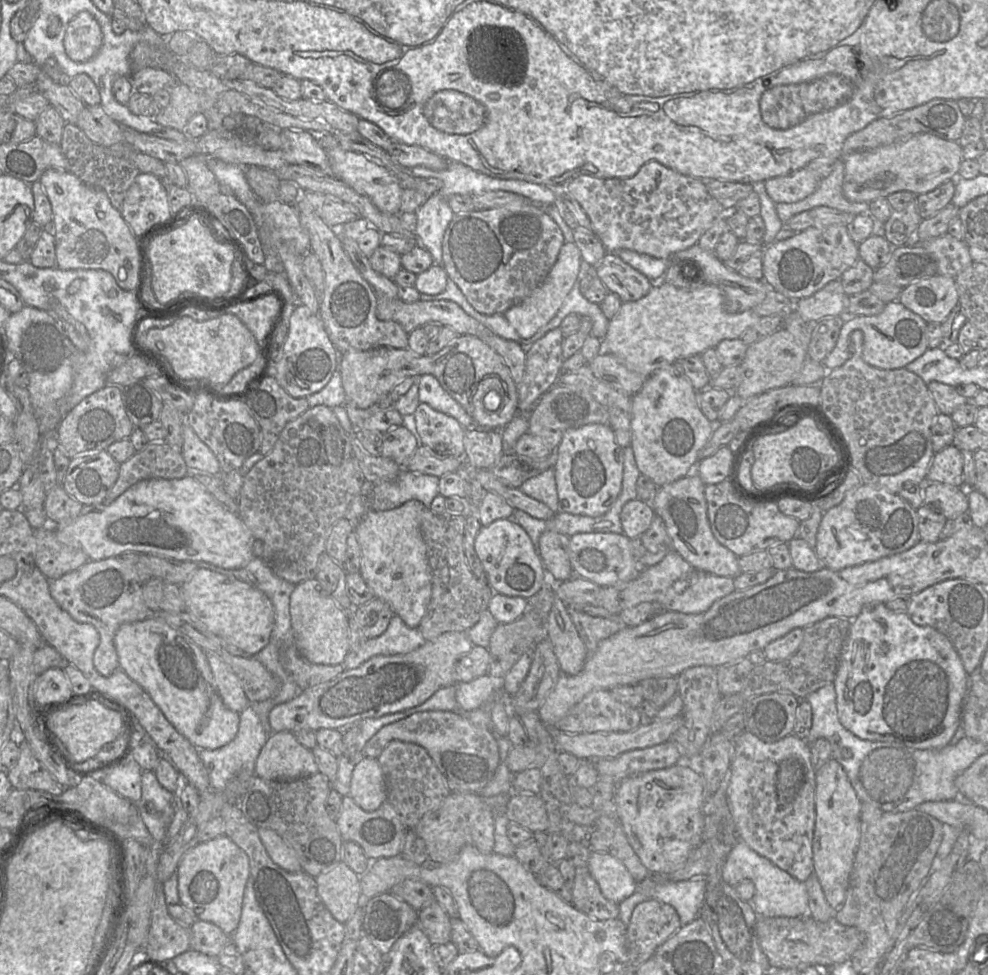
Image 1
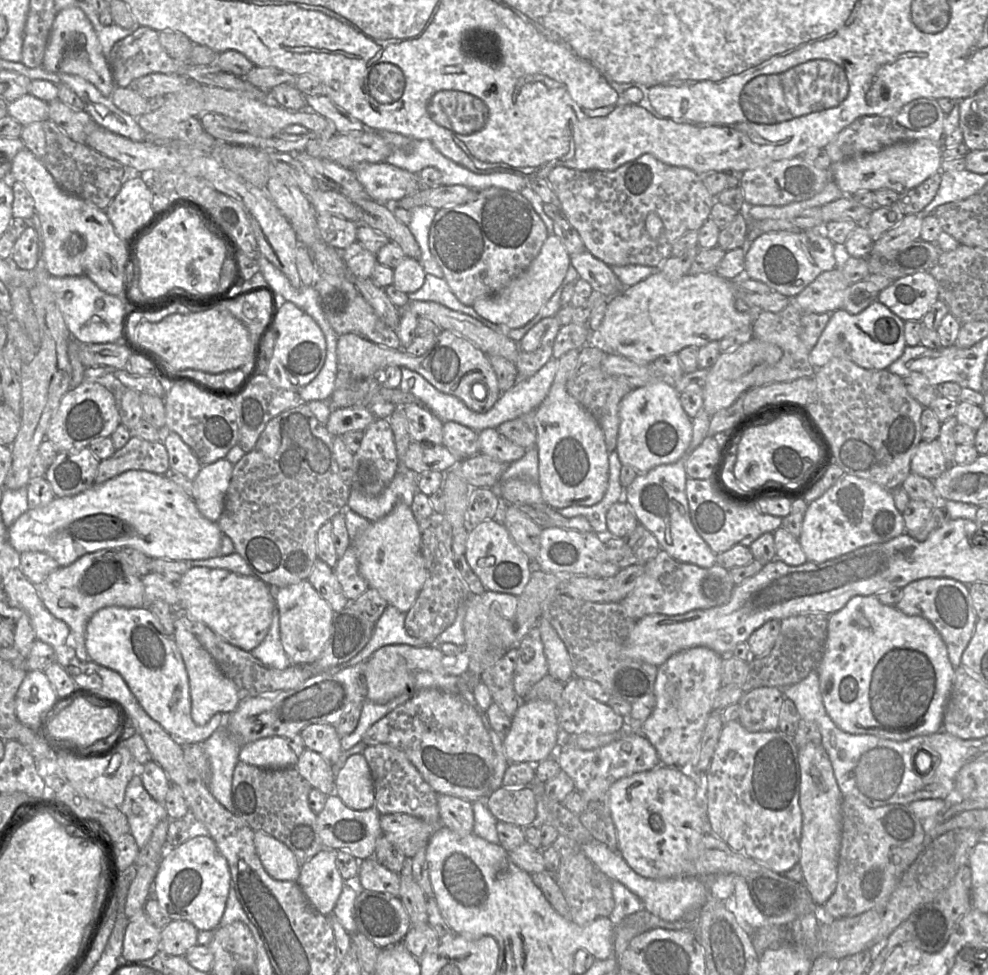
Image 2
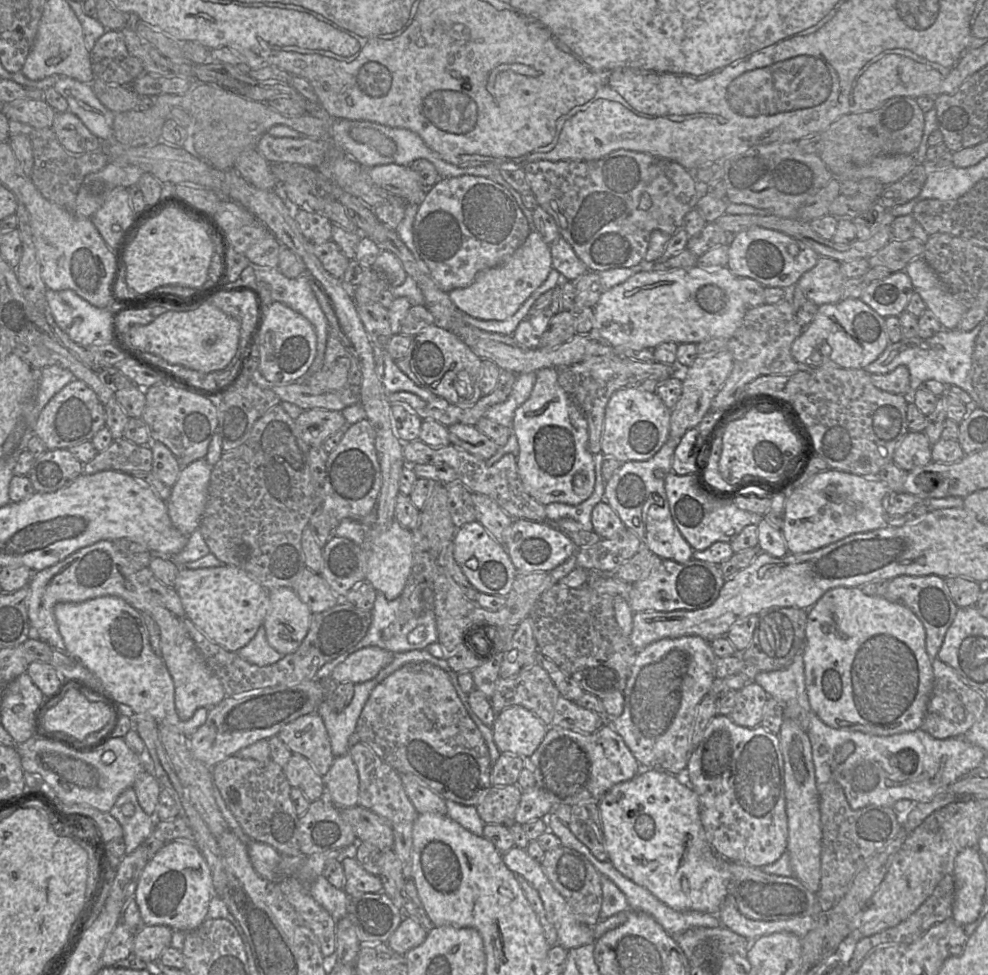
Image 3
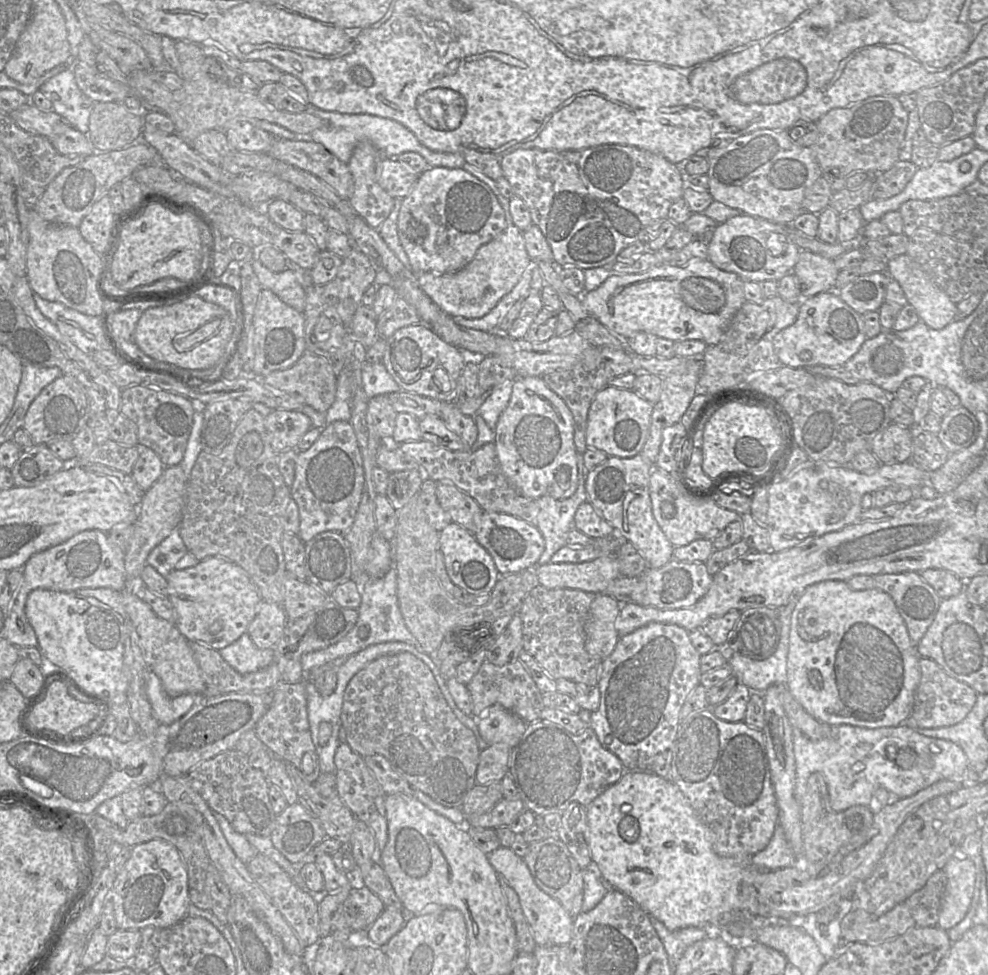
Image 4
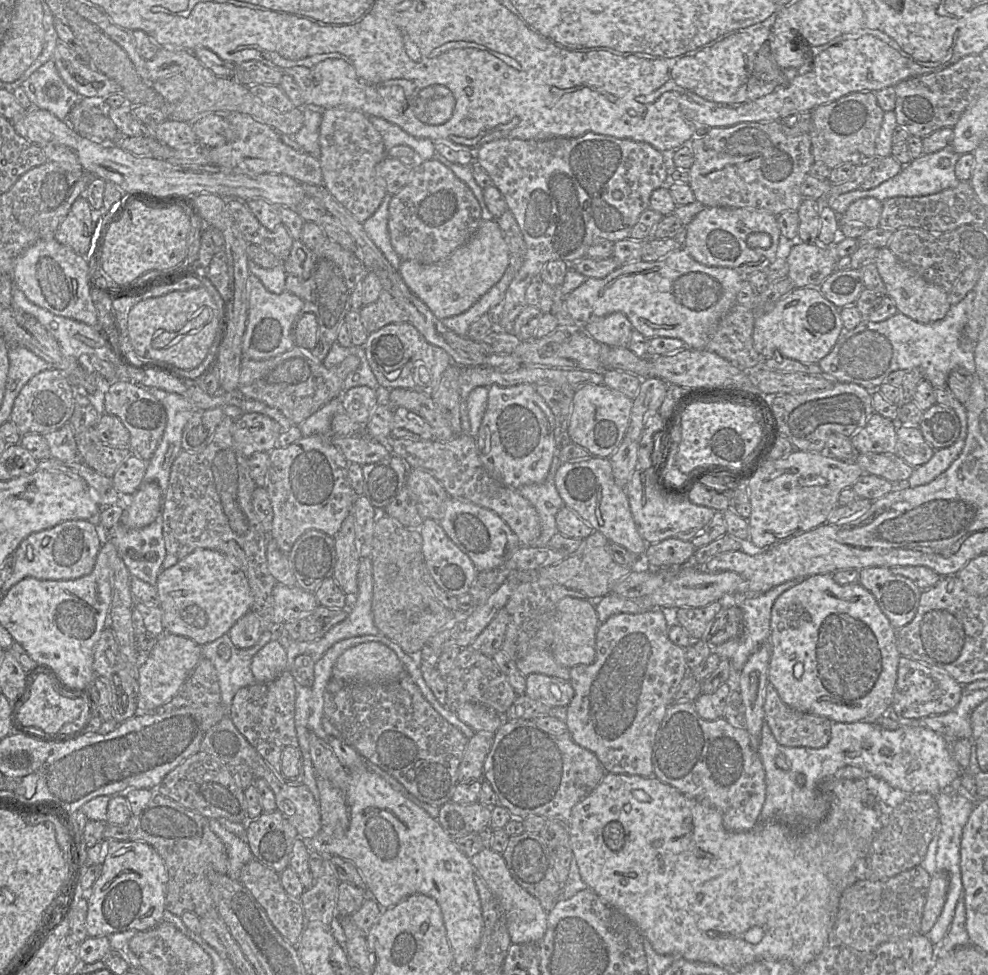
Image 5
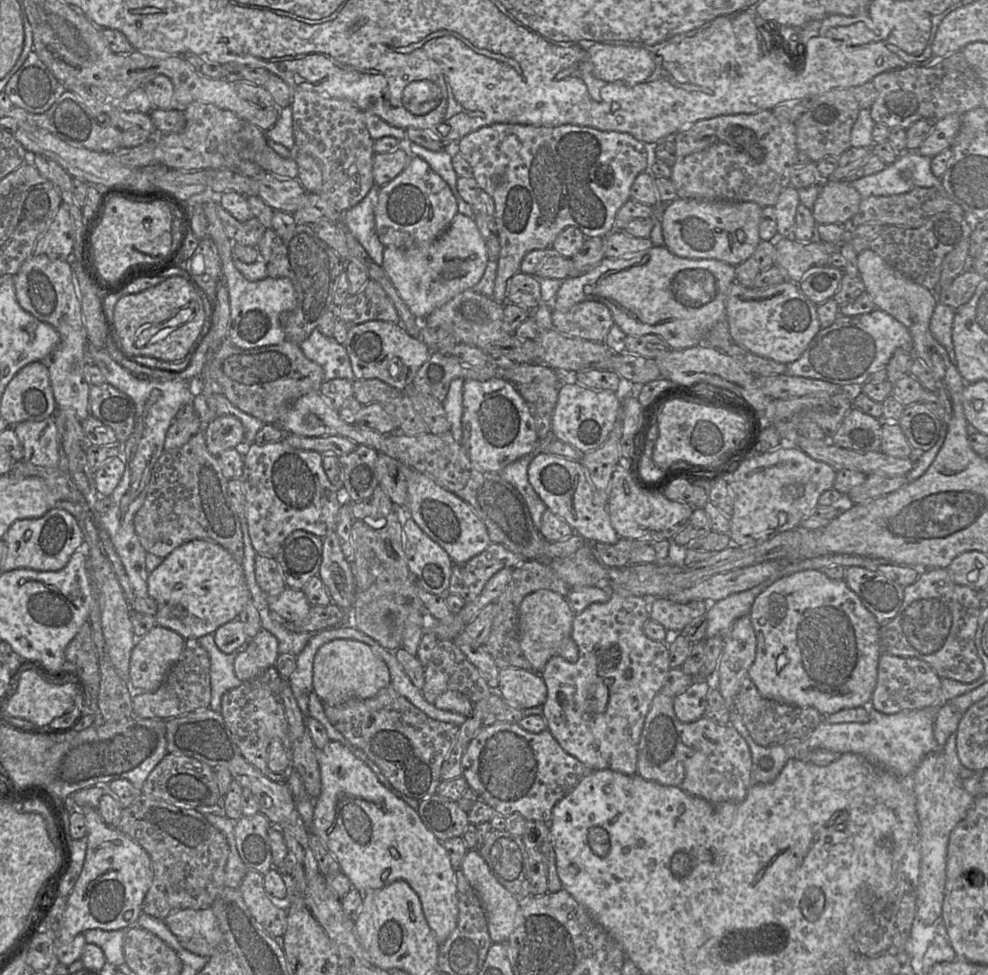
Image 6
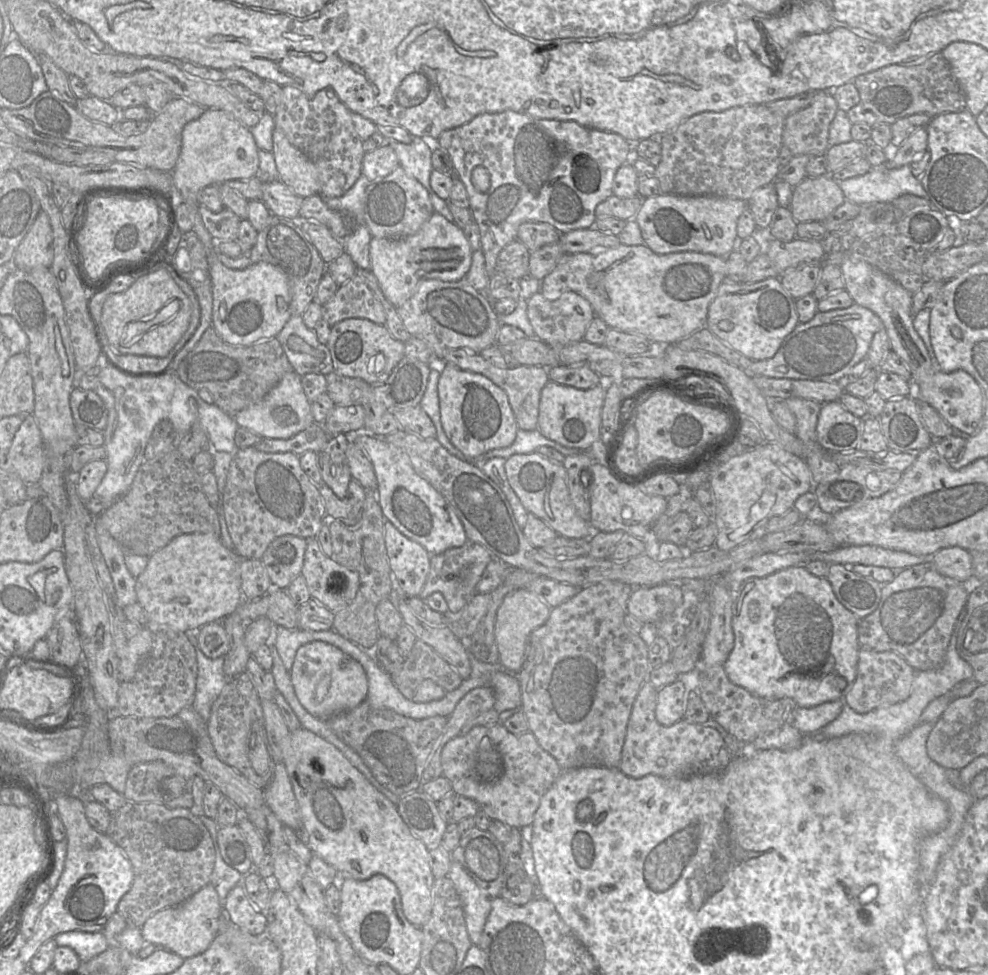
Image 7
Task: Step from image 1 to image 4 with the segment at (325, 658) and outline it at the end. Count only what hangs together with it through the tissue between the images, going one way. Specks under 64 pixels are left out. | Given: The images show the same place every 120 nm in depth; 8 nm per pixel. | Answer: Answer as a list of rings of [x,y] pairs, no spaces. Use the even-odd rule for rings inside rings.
[[[262,601],[246,633],[259,649],[273,648],[282,637],[288,620],[282,605]]]

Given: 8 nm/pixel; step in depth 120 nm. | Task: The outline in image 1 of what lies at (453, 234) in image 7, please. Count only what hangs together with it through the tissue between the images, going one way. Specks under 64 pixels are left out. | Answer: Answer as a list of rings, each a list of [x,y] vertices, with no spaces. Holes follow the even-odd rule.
[[[565,242],[545,280],[529,296],[503,314],[521,337],[531,338],[558,313],[577,280],[581,261],[577,246],[573,242]]]

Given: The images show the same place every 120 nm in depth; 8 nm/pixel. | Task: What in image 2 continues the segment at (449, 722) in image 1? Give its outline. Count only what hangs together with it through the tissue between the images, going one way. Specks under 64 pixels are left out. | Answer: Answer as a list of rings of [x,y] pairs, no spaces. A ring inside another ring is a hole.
[[[437,689],[411,692],[411,697],[373,724],[362,739],[367,746],[386,744],[404,752],[438,794],[470,802],[484,800],[494,773],[494,748],[481,717],[460,697]]]

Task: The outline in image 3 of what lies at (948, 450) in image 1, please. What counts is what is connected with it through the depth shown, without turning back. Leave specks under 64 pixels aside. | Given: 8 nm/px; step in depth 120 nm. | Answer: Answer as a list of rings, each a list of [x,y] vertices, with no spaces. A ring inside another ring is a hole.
[[[909,431],[893,454],[898,467],[910,471],[932,462],[931,443],[923,432]]]

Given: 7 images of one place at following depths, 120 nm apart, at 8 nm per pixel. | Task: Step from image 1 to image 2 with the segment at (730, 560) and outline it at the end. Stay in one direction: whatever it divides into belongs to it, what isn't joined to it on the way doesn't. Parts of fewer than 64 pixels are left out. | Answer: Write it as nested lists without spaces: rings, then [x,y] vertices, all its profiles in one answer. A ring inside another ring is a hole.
[[[686,454],[675,463],[657,466],[647,473],[639,473],[625,488],[622,501],[633,509],[639,525],[656,537],[661,550],[680,562],[709,568],[717,564],[717,554],[698,534],[691,522],[685,493],[688,479],[685,461]]]

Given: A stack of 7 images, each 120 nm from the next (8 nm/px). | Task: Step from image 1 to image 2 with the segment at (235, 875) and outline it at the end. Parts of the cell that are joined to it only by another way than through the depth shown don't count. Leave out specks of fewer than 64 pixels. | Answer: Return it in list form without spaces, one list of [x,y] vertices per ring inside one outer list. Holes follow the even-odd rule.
[[[201,834],[174,848],[162,860],[152,885],[152,896],[173,920],[193,924],[199,932],[214,932],[221,923],[230,892],[231,874],[227,860],[220,854],[215,841],[208,834]]]

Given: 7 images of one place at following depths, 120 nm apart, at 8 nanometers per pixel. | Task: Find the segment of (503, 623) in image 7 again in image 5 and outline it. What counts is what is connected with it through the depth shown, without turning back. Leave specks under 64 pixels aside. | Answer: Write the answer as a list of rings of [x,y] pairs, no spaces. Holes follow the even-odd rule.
[[[564,597],[553,612],[551,650],[555,660],[566,667],[588,665],[595,660],[596,632],[600,621],[592,599]]]

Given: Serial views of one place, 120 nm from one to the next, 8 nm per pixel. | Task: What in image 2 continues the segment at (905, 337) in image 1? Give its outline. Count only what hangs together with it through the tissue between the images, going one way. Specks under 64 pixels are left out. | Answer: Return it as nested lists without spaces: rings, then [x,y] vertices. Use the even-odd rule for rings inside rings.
[[[877,300],[858,314],[838,309],[831,313],[817,344],[810,350],[810,361],[816,368],[821,368],[833,357],[849,358],[865,369],[887,369],[901,357],[907,346],[904,327],[905,321]]]

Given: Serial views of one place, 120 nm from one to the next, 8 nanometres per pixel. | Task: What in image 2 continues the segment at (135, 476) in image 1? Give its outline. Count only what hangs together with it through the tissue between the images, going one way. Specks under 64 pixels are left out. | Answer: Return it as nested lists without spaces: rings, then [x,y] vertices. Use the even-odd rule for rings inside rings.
[[[133,436],[114,454],[100,461],[96,484],[101,484],[130,470],[165,475],[170,471],[169,456],[162,441],[149,442]]]

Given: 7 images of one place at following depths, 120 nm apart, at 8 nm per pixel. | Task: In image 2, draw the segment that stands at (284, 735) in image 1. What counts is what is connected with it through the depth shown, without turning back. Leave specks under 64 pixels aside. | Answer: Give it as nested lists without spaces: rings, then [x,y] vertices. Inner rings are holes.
[[[271,736],[244,745],[239,761],[263,769],[293,768],[298,756],[287,742],[287,738]]]

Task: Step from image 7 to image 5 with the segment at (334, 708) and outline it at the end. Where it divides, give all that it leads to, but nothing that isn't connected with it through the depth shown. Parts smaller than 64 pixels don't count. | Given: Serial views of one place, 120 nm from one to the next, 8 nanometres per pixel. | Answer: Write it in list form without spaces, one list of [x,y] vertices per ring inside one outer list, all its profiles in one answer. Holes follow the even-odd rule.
[[[377,642],[348,648],[337,658],[332,669],[332,679],[356,683],[383,683],[406,675],[396,653]]]

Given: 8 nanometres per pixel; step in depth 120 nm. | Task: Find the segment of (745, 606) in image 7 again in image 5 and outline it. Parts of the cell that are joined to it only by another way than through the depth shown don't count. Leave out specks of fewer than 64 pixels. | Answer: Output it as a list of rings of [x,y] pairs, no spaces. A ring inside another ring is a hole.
[[[830,574],[805,577],[793,587],[783,592],[772,606],[769,635],[769,685],[774,687],[785,704],[796,710],[823,716],[832,722],[876,722],[883,715],[891,713],[891,704],[897,680],[897,669],[901,658],[896,645],[895,632],[895,628],[880,609],[874,596],[858,582],[840,585],[835,582]]]

